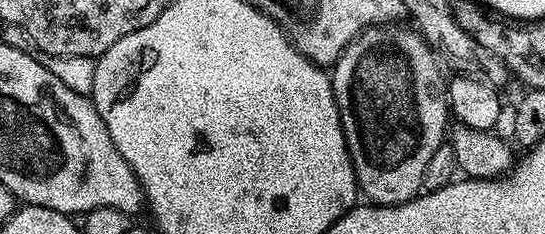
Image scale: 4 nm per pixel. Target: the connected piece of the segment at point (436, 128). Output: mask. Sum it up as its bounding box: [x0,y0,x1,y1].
[330,21,449,206]

